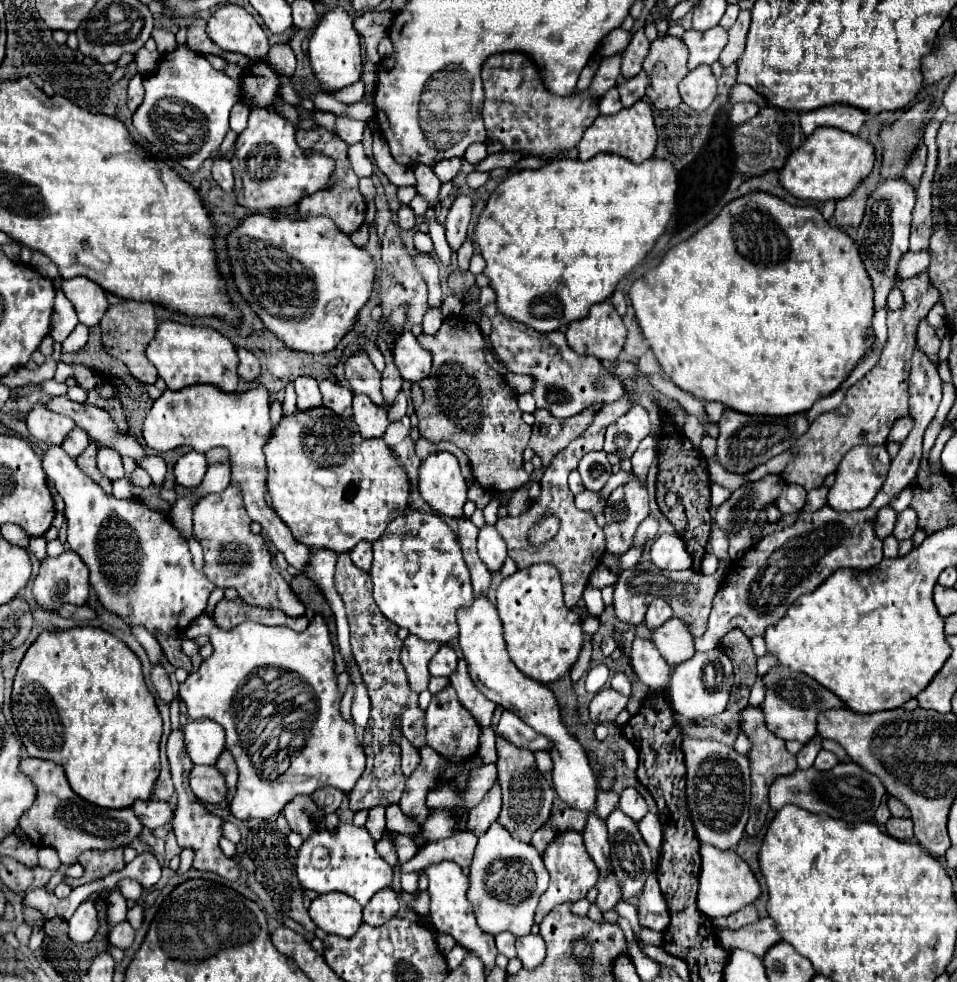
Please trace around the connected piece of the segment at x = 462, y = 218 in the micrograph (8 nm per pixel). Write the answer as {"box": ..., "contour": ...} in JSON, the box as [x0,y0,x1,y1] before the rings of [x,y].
{"box":[446,196,472,250],"contour":[[[468,196],[456,198],[446,220],[446,238],[452,250],[458,250],[464,244],[470,224],[470,214],[472,214],[472,200]]]}

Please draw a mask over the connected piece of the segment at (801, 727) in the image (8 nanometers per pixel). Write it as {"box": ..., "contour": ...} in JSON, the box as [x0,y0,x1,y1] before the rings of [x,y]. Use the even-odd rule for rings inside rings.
{"box":[760,664,844,744],"contour":[[[774,664],[764,674],[764,688],[766,698],[760,706],[764,712],[764,722],[768,730],[782,740],[796,740],[800,744],[810,742],[812,736],[816,736],[816,716],[820,714],[820,710],[844,708],[844,704],[816,680],[800,672],[792,672],[790,668],[780,668],[780,664]]]}

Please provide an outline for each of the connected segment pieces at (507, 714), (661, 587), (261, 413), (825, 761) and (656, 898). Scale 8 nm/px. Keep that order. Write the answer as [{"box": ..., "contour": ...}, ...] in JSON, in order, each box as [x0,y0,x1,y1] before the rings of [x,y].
[{"box":[494,710,552,750],"contour":[[[504,710],[502,718],[498,720],[498,724],[494,726],[494,734],[508,740],[514,746],[524,746],[530,750],[552,750],[552,740],[548,740],[546,736],[540,736],[534,728],[530,728],[528,724],[524,724],[514,712]]]},{"box":[614,560,726,638],"contour":[[[650,560],[634,564],[634,568],[628,568],[620,574],[620,580],[614,586],[614,612],[616,618],[630,624],[640,624],[644,620],[644,614],[648,610],[648,604],[654,598],[664,598],[674,610],[674,616],[682,620],[694,638],[702,636],[708,626],[708,614],[712,608],[712,596],[720,588],[726,572],[726,562],[718,562],[718,570],[712,576],[704,576],[700,572],[684,570],[684,572],[668,572],[656,568]]]},{"box":[142,384,310,570],"contour":[[[204,384],[204,386],[188,386],[176,392],[166,390],[150,408],[144,420],[142,436],[146,444],[156,452],[168,452],[184,444],[192,446],[196,452],[206,452],[208,448],[216,448],[216,446],[228,448],[230,460],[232,460],[232,484],[242,490],[248,514],[252,516],[254,522],[262,524],[264,534],[286,556],[288,564],[300,570],[308,562],[310,548],[300,544],[292,536],[288,526],[264,502],[268,468],[266,468],[262,448],[270,432],[272,432],[270,400],[264,386],[256,386],[244,394],[228,394]]]},{"box":[814,750,840,770],"contour":[[[820,750],[818,756],[816,756],[814,766],[816,766],[818,770],[828,770],[828,768],[834,768],[838,762],[840,762],[840,760],[838,760],[836,754],[832,754],[832,752],[828,752],[828,750]]]},{"box":[638,876,670,932],"contour":[[[648,876],[646,886],[638,898],[638,920],[642,928],[650,928],[656,932],[664,932],[670,924],[670,914],[666,908],[666,900],[662,896],[660,884],[656,880],[656,876]]]}]

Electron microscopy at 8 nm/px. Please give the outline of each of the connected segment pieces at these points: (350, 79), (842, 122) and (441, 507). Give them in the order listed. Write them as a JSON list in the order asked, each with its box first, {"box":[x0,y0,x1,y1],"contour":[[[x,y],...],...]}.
[{"box":[310,8,362,92],"contour":[[[336,8],[328,12],[316,26],[312,38],[310,38],[310,66],[314,72],[316,82],[324,92],[338,92],[354,82],[360,80],[362,76],[362,54],[360,54],[360,36],[352,26],[350,16],[342,10]]]},{"box":[800,104,868,136],"contour":[[[834,104],[834,106],[824,106],[824,108],[802,114],[800,126],[802,126],[804,136],[810,136],[820,126],[834,126],[834,128],[850,130],[852,134],[858,134],[858,130],[866,122],[866,118],[868,118],[868,114],[854,106]]]},{"box":[418,452,468,520],"contour":[[[438,452],[428,456],[422,462],[418,474],[418,490],[436,514],[458,520],[466,518],[462,508],[468,500],[468,486],[454,454]]]}]

